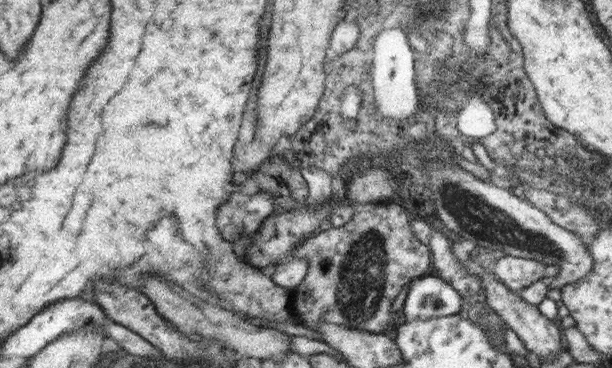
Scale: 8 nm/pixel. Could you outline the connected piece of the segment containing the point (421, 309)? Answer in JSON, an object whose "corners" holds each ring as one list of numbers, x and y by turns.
{"corners":[[433,275,412,279,404,300,403,312,408,320,440,318,459,312,462,297,445,280]]}

